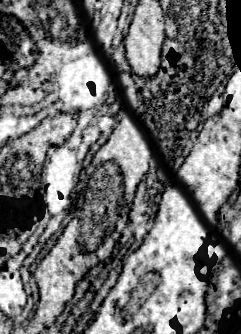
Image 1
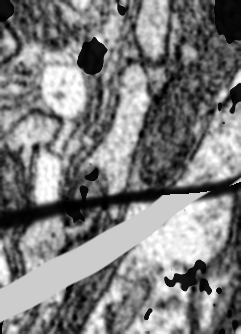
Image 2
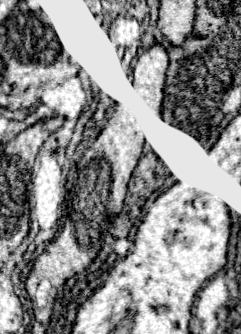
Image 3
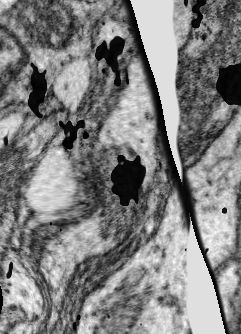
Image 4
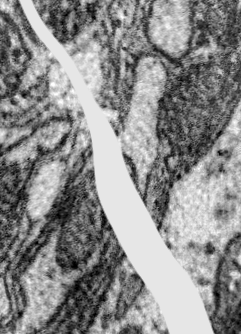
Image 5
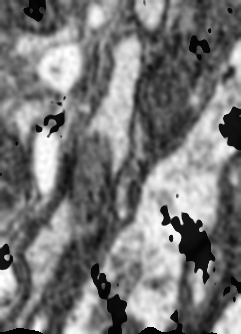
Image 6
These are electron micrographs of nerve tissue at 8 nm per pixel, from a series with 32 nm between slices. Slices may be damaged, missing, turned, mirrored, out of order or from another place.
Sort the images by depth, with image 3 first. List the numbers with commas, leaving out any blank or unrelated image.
3, 4, 6, 2, 1, 5

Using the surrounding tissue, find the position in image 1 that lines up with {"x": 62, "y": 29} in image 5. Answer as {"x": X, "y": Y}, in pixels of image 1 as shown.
{"x": 73, "y": 36}

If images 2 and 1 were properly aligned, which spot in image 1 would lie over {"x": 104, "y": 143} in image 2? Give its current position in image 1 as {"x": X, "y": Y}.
{"x": 121, "y": 123}

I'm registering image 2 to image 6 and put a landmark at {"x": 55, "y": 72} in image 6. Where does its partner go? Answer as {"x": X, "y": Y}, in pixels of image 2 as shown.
{"x": 57, "y": 91}

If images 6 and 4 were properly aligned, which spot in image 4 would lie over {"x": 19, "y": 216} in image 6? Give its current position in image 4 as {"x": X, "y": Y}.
{"x": 14, "y": 233}

